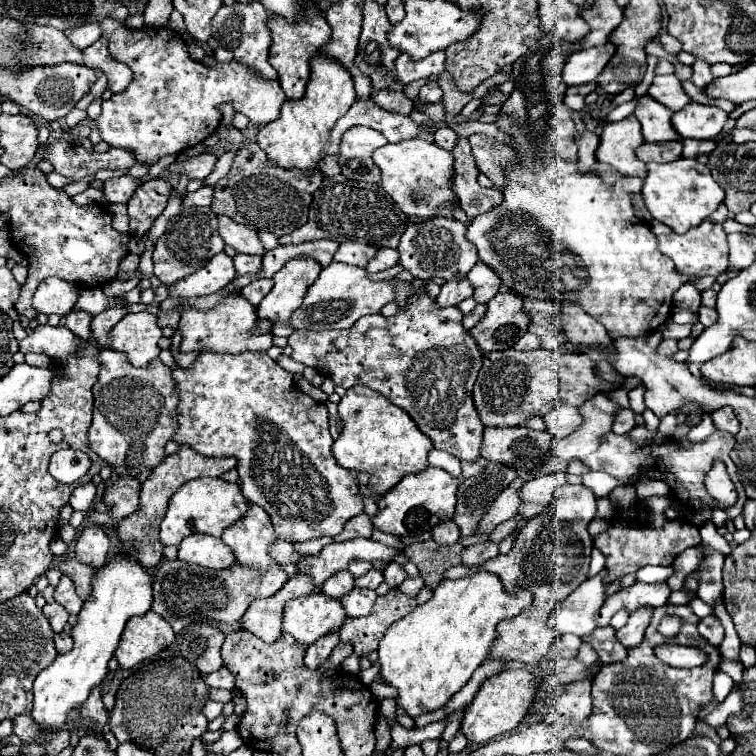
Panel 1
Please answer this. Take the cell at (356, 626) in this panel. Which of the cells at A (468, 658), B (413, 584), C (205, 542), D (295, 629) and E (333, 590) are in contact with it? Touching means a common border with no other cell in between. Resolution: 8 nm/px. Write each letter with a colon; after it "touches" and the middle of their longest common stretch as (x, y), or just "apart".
A: touches (392, 624)
B: touches (405, 593)
C: apart
D: touches (343, 623)
E: apart

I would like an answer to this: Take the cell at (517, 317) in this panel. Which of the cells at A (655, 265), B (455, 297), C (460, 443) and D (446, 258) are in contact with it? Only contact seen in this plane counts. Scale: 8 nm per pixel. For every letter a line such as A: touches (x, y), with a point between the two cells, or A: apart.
A: touches (513, 292)
B: apart
C: touches (475, 342)
D: apart

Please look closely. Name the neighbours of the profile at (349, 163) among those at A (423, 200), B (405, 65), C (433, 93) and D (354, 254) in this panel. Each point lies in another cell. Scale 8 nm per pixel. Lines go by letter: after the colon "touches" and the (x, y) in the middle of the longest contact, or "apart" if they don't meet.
A: touches (374, 160)
B: apart
C: apart
D: apart

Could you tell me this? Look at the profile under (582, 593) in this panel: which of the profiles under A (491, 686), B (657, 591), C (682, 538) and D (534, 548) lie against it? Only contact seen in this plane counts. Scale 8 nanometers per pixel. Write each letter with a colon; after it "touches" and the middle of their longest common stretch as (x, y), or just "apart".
A: apart
B: touches (598, 612)
C: touches (604, 576)
D: touches (573, 590)

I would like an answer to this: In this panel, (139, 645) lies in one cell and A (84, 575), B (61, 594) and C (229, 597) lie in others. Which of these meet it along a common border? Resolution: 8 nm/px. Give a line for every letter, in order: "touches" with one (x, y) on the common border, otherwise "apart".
A: apart
B: apart
C: touches (164, 619)

